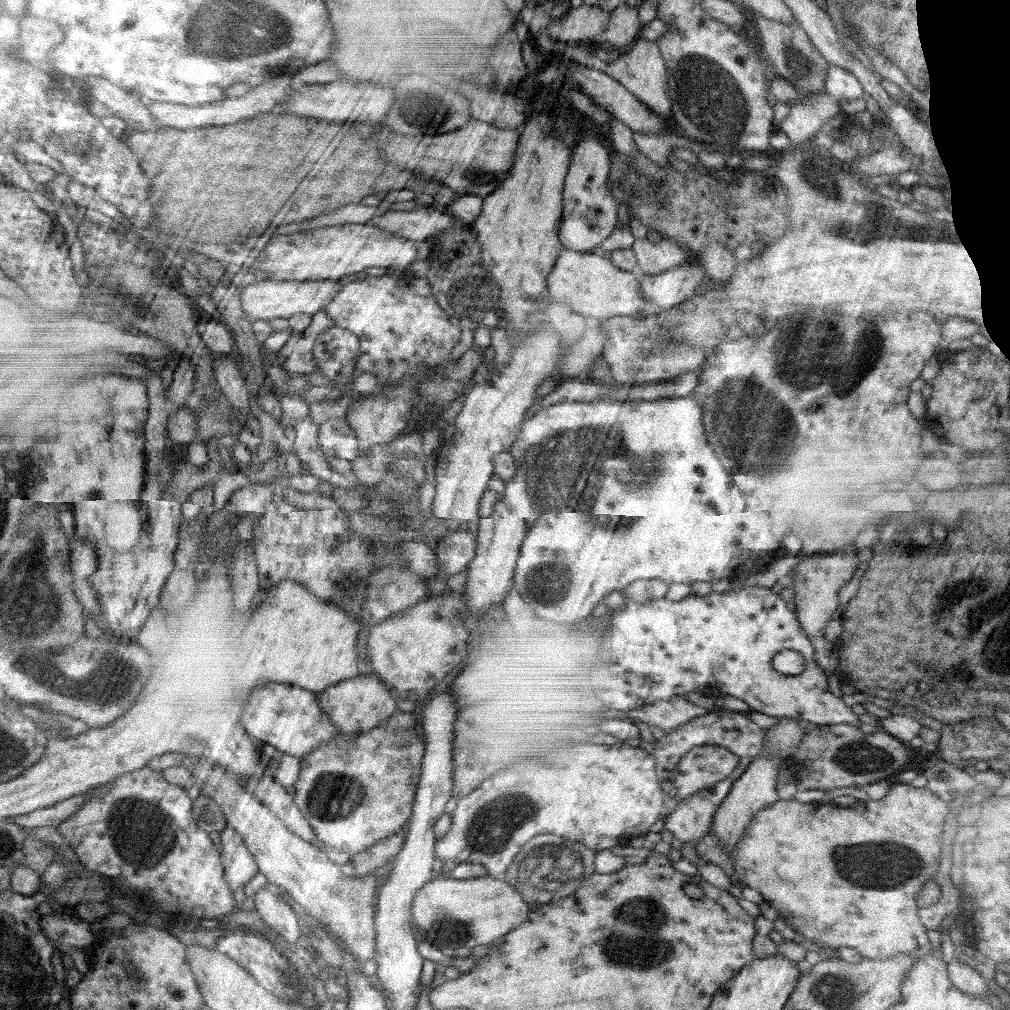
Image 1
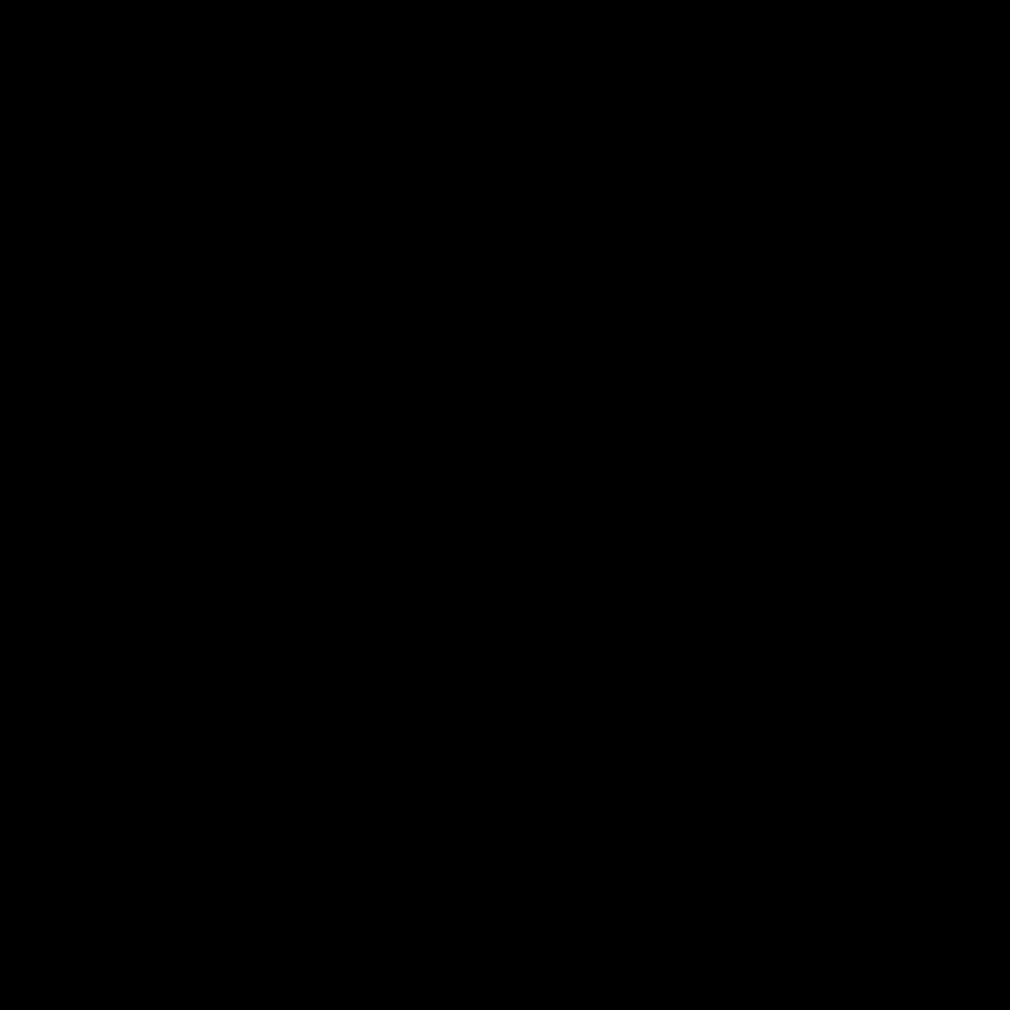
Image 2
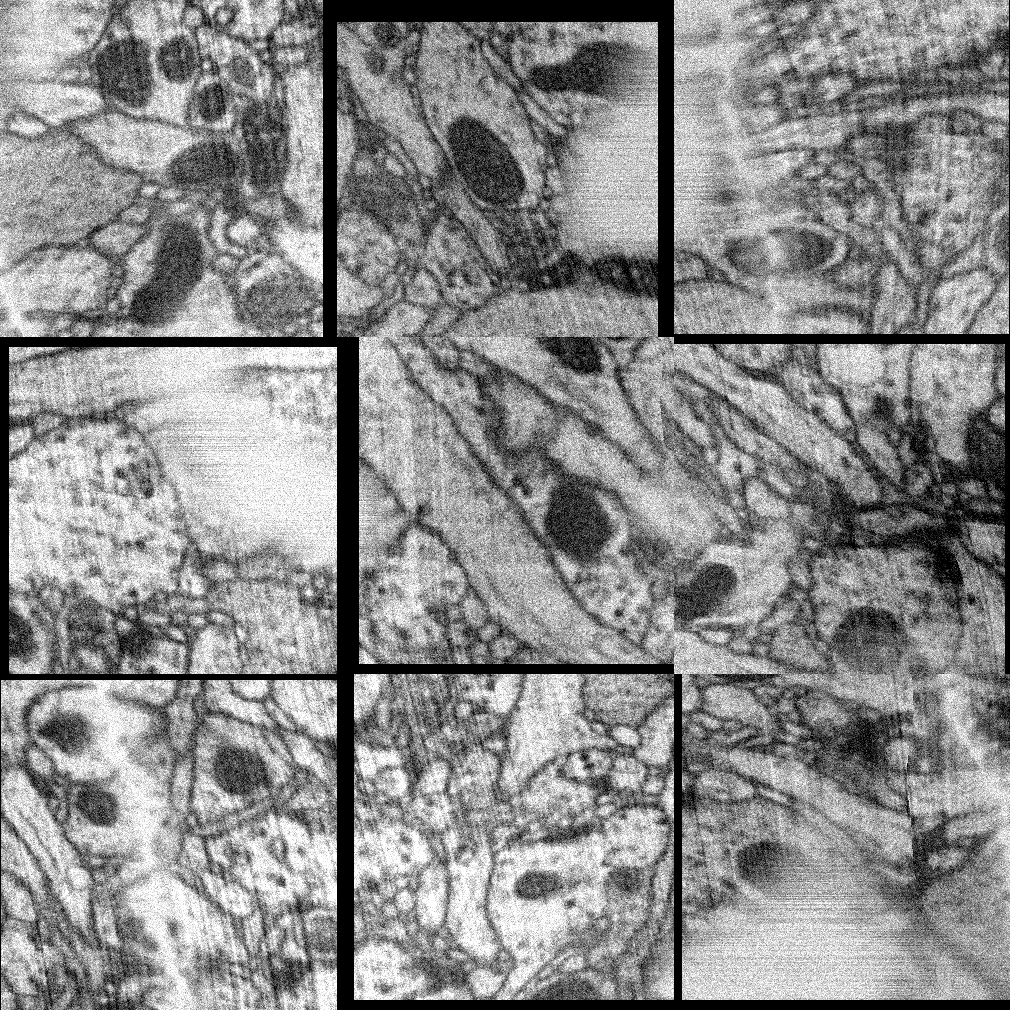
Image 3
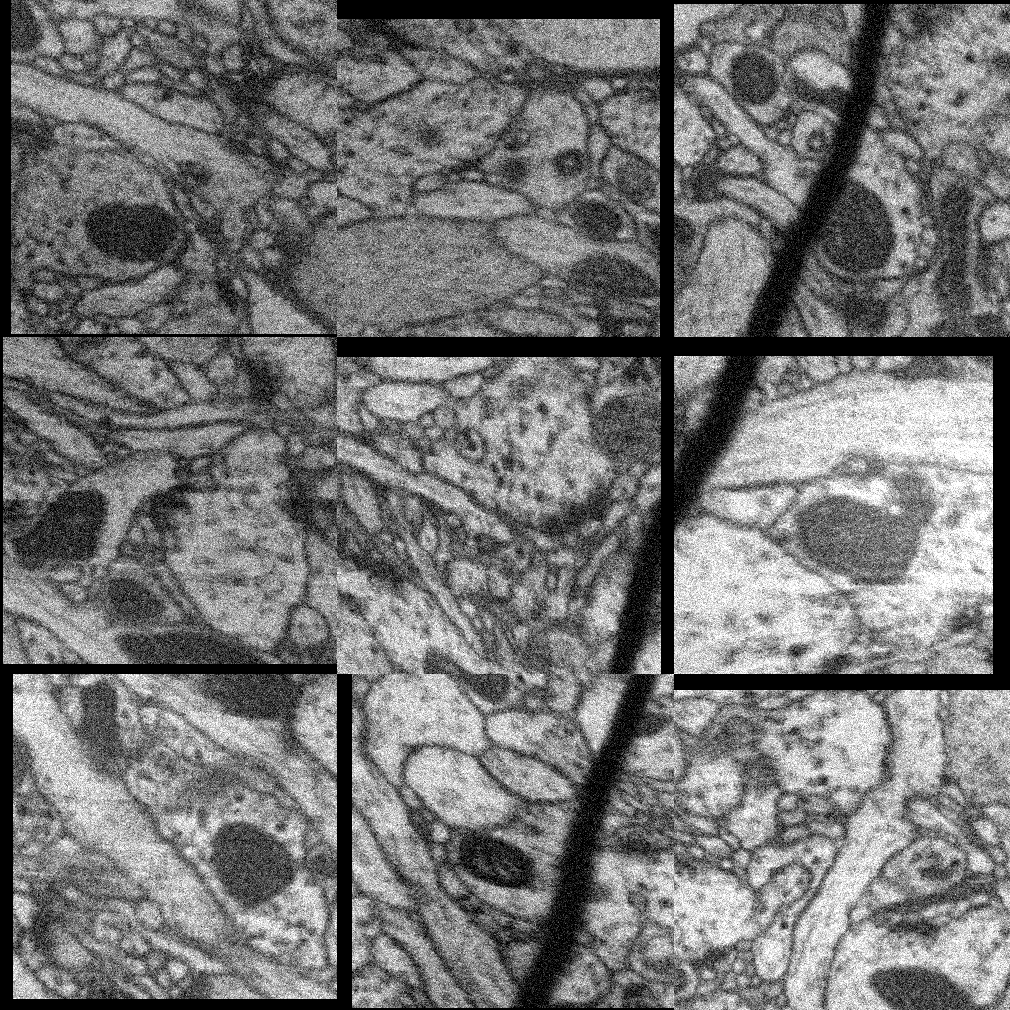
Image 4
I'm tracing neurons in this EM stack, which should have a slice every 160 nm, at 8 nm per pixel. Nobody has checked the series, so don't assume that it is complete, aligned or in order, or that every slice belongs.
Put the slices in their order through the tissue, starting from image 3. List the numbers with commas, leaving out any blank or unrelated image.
3, 4, 1

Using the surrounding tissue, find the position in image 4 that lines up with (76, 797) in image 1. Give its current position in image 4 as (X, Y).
(190, 829)

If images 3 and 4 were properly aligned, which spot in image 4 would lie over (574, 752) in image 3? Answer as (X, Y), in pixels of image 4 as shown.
(922, 836)

